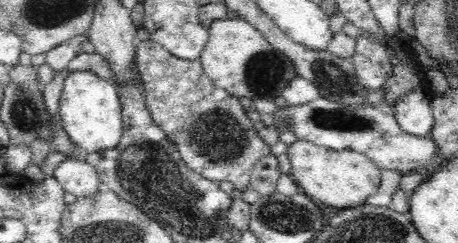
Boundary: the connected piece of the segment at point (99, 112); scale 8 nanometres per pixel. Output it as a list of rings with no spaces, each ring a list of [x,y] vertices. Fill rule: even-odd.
[[[90,71],[66,72],[59,107],[61,124],[79,148],[94,153],[118,146],[124,123],[116,85]]]

